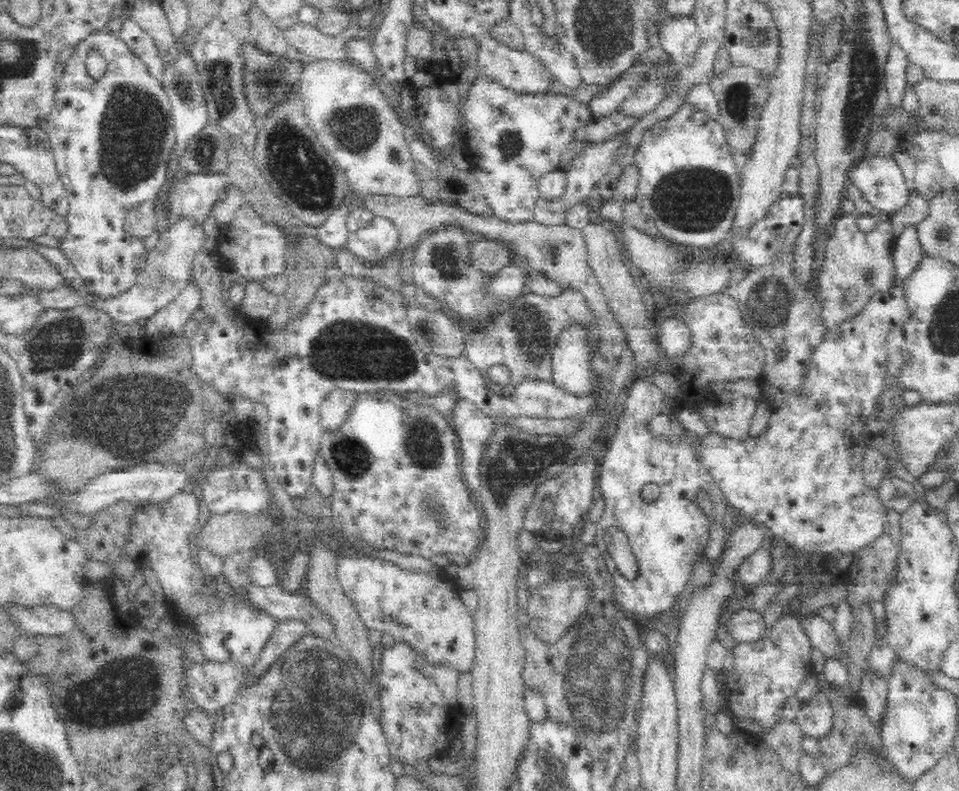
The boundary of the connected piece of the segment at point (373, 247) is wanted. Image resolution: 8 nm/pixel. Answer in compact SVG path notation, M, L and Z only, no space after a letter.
M373 215L371 222L355 232L347 232L344 247L366 262L377 260L397 248L399 228L392 219Z

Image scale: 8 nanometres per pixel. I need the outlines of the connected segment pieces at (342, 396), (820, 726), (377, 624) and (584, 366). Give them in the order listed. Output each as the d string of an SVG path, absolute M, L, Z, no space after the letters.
M342 389L331 390L319 406L319 423L323 433L337 433L346 422L357 395Z
M819 691L802 700L796 720L803 735L816 738L829 730L832 716L832 708L826 695Z
M339 557L338 563L338 578L340 584L343 586L344 592L347 594L353 606L359 612L360 618L363 620L363 623L367 628L377 629L383 635L387 637L387 639L392 643L406 643L410 645L413 649L415 649L416 653L421 657L424 657L430 663L433 664L445 664L448 668L452 668L456 672L464 672L470 670L470 664L473 662L473 654L474 654L474 636L476 636L474 630L474 619L473 614L468 611L468 608L464 606L464 602L462 602L462 598L460 598L460 593L462 586L456 585L456 581L452 579L452 576L446 572L443 566L437 566L436 570L406 570L404 567L400 568L398 565L393 564L390 561L386 561L380 559L378 557L362 557L359 559L351 558L347 559L346 557Z
M566 327L551 350L550 364L553 384L567 393L582 389L588 381L589 364L580 345L580 331Z

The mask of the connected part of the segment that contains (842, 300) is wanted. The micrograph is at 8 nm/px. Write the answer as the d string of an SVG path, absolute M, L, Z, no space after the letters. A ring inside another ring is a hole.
M845 184L842 192L843 197L854 202L854 210L837 216L834 230L824 246L824 258L816 263L820 269L816 288L827 328L834 328L842 320L859 316L876 294L891 291L894 287L902 287L906 282L896 269L897 234L893 226L893 212L872 209L854 185ZM861 215L871 215L875 219L877 226L872 232L861 232L858 229L856 219ZM867 275L870 280L865 279Z

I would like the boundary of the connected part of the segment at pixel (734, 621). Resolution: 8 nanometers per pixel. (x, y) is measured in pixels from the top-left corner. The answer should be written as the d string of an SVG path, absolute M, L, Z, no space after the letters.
M742 609L737 613L727 615L722 619L726 624L726 636L732 640L734 646L744 643L754 643L762 632L762 617L759 610Z

